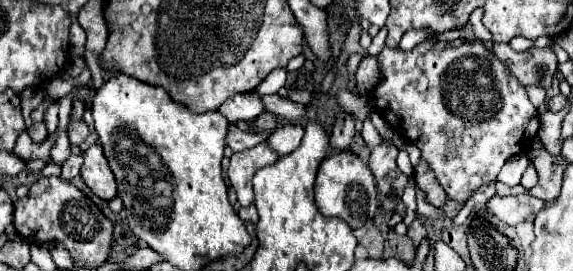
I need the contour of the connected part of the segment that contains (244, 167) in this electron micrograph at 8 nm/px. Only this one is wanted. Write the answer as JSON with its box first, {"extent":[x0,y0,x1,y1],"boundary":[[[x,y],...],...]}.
{"extent":[227,142,279,206],"boundary":[[[267,142],[231,156],[227,176],[231,180],[231,186],[237,190],[237,198],[241,206],[253,204],[253,184],[251,184],[253,174],[263,166],[275,164],[277,160],[279,160],[277,152],[273,152]]]}

